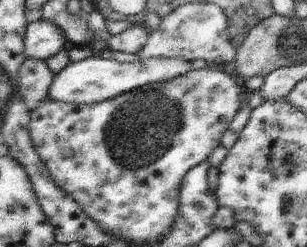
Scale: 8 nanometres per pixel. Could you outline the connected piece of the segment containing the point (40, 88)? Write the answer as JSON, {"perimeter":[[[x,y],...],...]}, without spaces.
{"perimeter":[[[26,57],[18,69],[18,95],[24,101],[26,109],[38,107],[46,101],[46,91],[50,85],[52,73],[46,67],[46,61]]]}

